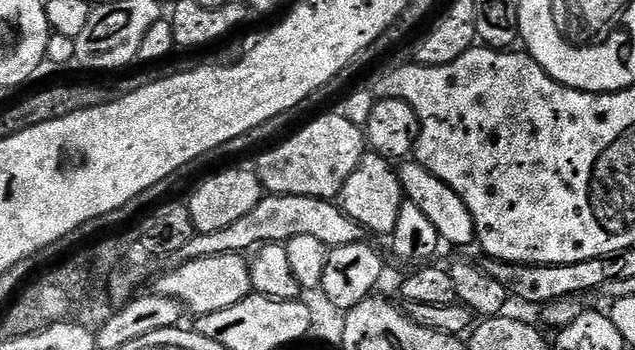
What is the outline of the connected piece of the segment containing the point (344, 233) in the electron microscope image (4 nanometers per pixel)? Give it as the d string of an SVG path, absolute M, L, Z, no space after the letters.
M265 193L246 212L246 216L234 220L234 224L226 224L226 228L218 228L218 232L196 234L182 248L179 257L185 262L206 256L222 256L223 254L247 255L267 242L285 243L294 240L294 236L314 236L314 240L322 240L329 248L345 246L355 242L363 242L366 238L364 227L358 225L346 212L341 210L335 201L314 196L290 196L289 194Z

